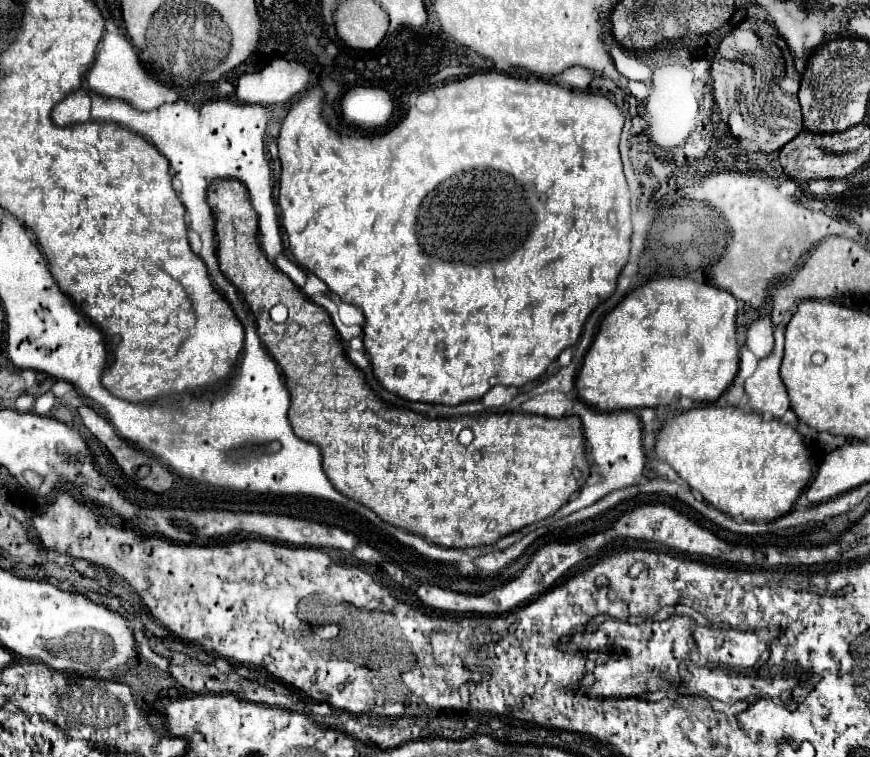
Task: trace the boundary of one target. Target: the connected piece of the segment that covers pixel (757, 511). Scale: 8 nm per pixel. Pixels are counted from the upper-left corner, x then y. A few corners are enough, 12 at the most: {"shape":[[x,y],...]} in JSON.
{"shape":[[736,406],[666,420],[656,454],[720,512],[792,510],[798,430]]}

